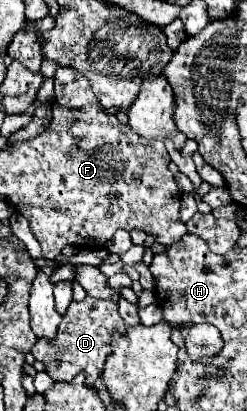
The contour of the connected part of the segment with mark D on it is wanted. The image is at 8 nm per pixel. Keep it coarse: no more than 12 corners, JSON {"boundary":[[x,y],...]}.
{"boundary":[[72,301],[52,343],[32,355],[54,381],[94,385],[114,333],[116,301]]}

